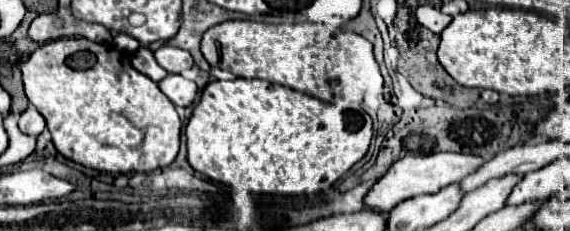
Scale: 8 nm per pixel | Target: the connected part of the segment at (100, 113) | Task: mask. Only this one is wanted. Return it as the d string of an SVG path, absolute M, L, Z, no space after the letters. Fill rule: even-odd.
M59 38L37 48L23 64L23 84L29 102L47 120L47 128L53 136L55 148L69 160L103 172L133 174L151 172L169 166L179 152L181 120L171 100L159 90L159 86L139 74L129 60L129 54L109 48L105 44L91 42L87 38ZM77 56L87 56L85 62Z

